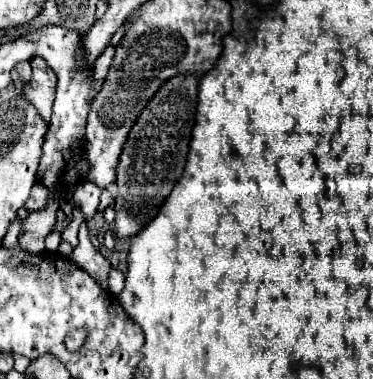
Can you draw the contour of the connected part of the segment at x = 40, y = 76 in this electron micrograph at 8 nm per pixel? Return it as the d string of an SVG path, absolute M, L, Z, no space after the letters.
M32 58L32 80L22 88L22 96L36 106L40 118L50 124L50 114L52 114L52 102L54 102L54 92L56 92L56 74L46 66L42 58Z

